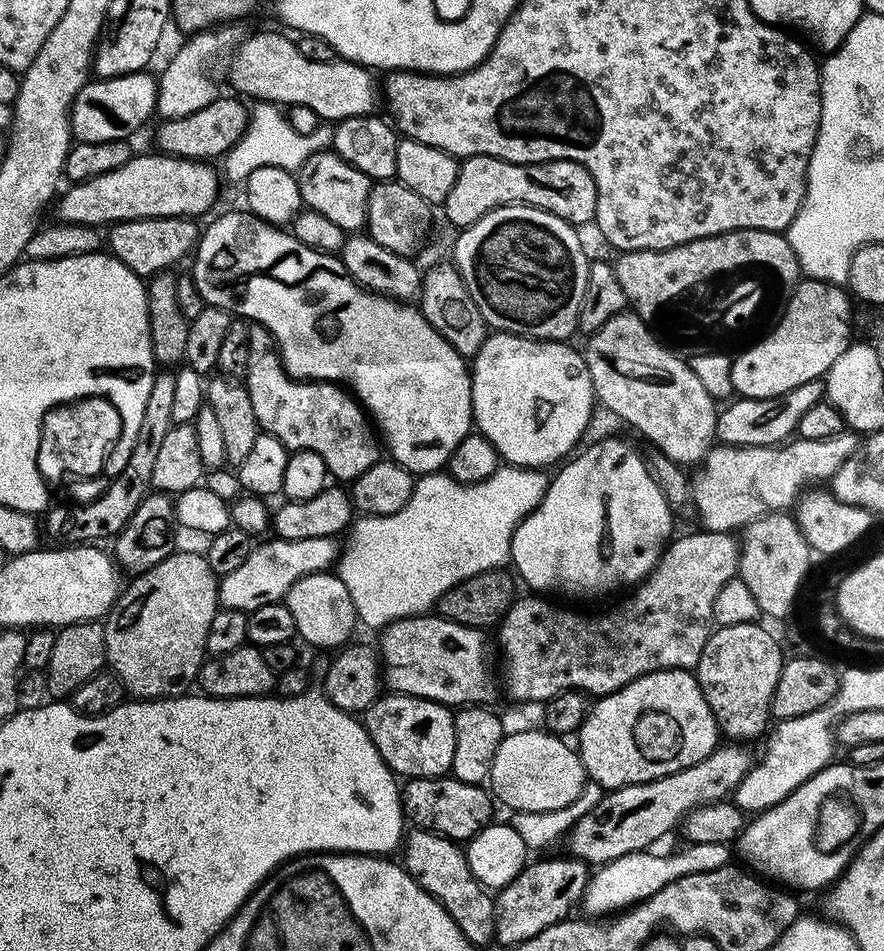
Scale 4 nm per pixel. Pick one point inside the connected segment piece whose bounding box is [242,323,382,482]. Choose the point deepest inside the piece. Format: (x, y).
(304, 415)

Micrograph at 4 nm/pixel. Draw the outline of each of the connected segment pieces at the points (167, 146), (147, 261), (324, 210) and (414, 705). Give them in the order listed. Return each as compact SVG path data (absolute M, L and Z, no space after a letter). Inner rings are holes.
M217 95L216 100L210 102L210 106L202 106L202 110L186 114L186 118L163 121L159 125L161 128L156 132L156 144L160 147L157 149L163 155L187 160L212 162L215 161L215 156L223 157L242 138L242 134L248 128L250 115L249 105L244 105L247 103L243 99L232 96Z
M155 216L154 218L142 218L141 220L127 220L111 225L106 232L106 248L117 260L121 260L135 276L151 278L160 272L175 269L175 264L185 256L193 255L202 231L201 225L191 216Z
M331 150L315 152L298 169L300 198L304 208L318 210L318 214L330 218L337 226L342 226L345 234L356 234L368 223L368 195L373 181L362 170L354 170L350 162L338 158Z
M382 694L362 714L362 723L386 766L400 778L447 776L454 762L454 712L449 705L417 696Z

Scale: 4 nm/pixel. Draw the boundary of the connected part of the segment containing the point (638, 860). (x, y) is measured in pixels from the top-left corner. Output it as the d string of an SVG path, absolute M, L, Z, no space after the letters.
M696 843L684 846L684 849L674 853L673 856L654 855L654 852L650 850L622 855L614 862L601 865L589 877L587 890L580 903L581 909L584 908L583 913L588 916L610 916L619 913L653 896L662 887L680 877L685 877L686 874L706 873L708 870L724 868L725 865L731 863L730 854L732 855L732 850L727 844Z

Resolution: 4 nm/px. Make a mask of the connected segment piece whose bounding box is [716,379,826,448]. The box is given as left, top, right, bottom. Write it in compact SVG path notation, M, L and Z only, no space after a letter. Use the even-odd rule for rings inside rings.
M819 379L802 382L802 386L794 386L794 390L786 390L786 394L778 394L770 398L746 396L733 399L731 403L724 406L729 408L719 409L716 417L716 440L720 444L732 444L736 448L779 446L795 433L798 422L802 420L806 410L818 406L825 396L823 379Z

